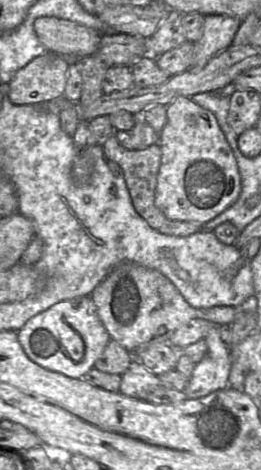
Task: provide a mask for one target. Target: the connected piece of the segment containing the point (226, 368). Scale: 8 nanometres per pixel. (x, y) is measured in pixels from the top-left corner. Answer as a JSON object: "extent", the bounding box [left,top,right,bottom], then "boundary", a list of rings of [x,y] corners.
{"extent":[184,326,232,399],"boundary":[[[220,326],[211,327],[205,338],[207,353],[195,364],[189,384],[184,390],[190,399],[202,398],[229,387],[232,358],[230,346],[221,339]]]}

